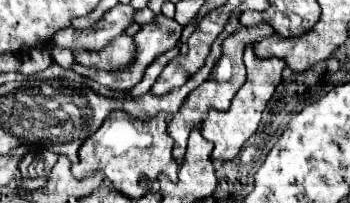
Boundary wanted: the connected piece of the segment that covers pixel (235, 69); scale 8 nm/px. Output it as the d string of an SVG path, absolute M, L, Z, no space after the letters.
M260 24L260 26L250 26L250 28L240 28L238 32L234 32L232 36L228 36L222 44L222 56L220 60L214 64L208 80L204 84L200 84L194 92L190 92L190 96L184 100L180 112L176 116L170 118L170 124L168 124L168 134L174 138L174 150L172 150L172 156L176 162L182 162L184 156L186 156L186 142L188 142L188 134L192 132L194 126L198 126L206 114L214 108L214 110L220 110L220 112L226 112L228 106L230 106L230 100L234 98L234 94L238 92L238 88L246 82L246 68L244 68L244 62L242 62L242 54L244 54L244 48L248 44L254 44L258 40L264 40L268 38L270 34L274 34L272 26L268 24Z

